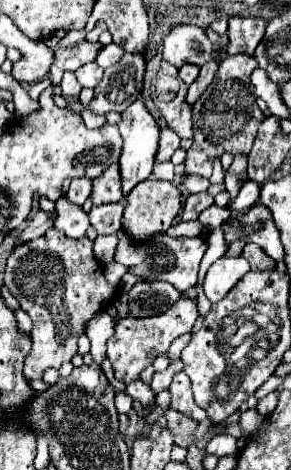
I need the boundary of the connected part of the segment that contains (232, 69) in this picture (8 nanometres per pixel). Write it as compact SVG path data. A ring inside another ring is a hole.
M232 55L226 57L214 77L214 83L204 91L204 95L192 107L194 115L194 143L188 149L184 161L184 175L212 175L212 161L222 157L224 153L232 155L248 155L252 141L256 137L256 129L266 115L256 105L254 87L250 85L250 73L258 67L254 57Z

